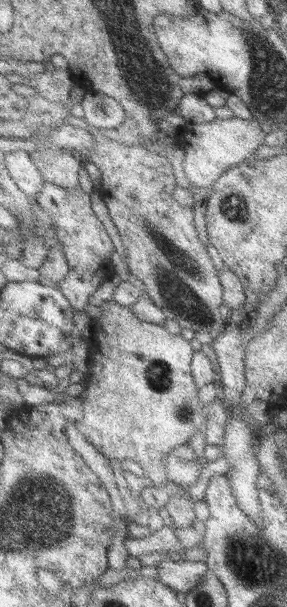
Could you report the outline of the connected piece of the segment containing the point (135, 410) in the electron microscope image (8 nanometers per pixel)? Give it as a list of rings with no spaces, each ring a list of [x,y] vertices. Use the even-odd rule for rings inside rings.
[[[111,297],[110,300],[103,300],[100,304],[101,316],[94,319],[93,337],[97,341],[97,351],[95,351],[94,367],[90,373],[90,382],[88,389],[85,393],[82,393],[81,397],[84,403],[84,416],[81,421],[77,423],[79,431],[92,443],[105,457],[108,457],[111,461],[117,461],[118,463],[124,461],[134,461],[145,471],[145,480],[147,483],[155,486],[162,487],[168,485],[171,481],[166,467],[164,466],[164,459],[166,455],[169,455],[176,447],[189,443],[190,439],[198,433],[199,430],[204,429],[207,421],[207,405],[200,399],[199,387],[194,380],[194,352],[195,349],[191,347],[191,343],[184,339],[181,334],[169,333],[165,327],[156,323],[149,323],[139,319],[135,316],[135,313],[131,308],[127,308],[118,303]]]

